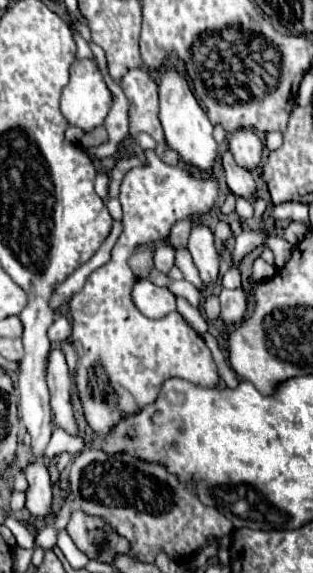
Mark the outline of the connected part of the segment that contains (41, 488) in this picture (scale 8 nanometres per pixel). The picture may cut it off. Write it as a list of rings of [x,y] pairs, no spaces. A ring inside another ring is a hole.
[[[35,461],[27,467],[25,477],[29,481],[25,507],[29,509],[29,513],[33,517],[45,519],[51,513],[51,505],[53,505],[53,487],[51,487],[51,481],[49,481],[47,467],[43,463]]]

